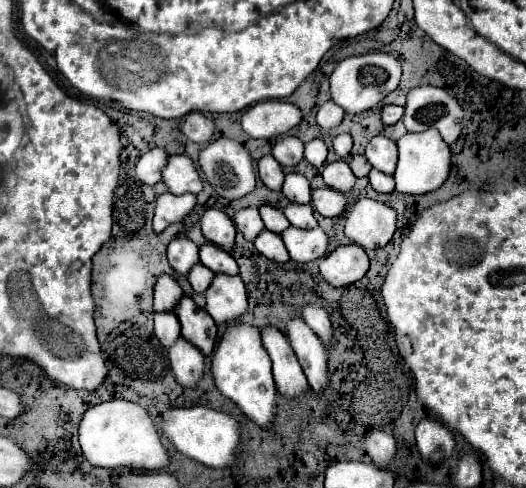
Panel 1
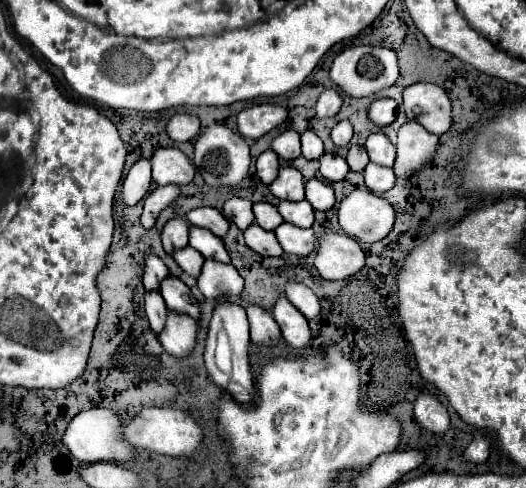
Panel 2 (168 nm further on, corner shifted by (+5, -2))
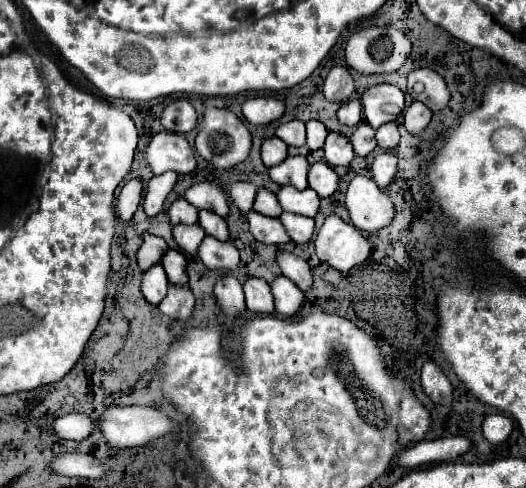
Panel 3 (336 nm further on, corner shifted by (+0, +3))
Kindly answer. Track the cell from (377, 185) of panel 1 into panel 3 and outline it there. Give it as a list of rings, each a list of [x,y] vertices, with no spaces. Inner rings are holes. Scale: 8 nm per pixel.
[[[384,152],[384,154],[376,156],[376,160],[372,164],[372,178],[378,184],[378,188],[384,190],[394,180],[394,176],[398,172],[396,164],[398,164],[398,158],[392,152]]]

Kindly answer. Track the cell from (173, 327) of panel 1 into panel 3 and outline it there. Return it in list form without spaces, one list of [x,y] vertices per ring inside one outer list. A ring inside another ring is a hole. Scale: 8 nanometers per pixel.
[[[152,266],[152,270],[144,272],[142,294],[150,304],[158,306],[164,300],[166,290],[168,290],[168,278],[166,278],[166,272],[162,266]]]

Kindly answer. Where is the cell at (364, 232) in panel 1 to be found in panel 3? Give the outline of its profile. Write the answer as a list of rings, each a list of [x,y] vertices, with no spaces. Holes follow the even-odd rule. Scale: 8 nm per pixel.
[[[356,176],[346,192],[346,208],[352,224],[360,232],[376,232],[388,226],[396,214],[392,200],[372,178]]]

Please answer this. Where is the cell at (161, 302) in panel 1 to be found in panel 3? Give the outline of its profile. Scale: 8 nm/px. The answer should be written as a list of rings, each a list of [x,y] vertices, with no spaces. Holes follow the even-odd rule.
[[[144,234],[144,244],[138,250],[138,266],[146,272],[150,270],[154,264],[162,262],[162,256],[166,254],[168,246],[162,238],[152,236],[152,234]]]

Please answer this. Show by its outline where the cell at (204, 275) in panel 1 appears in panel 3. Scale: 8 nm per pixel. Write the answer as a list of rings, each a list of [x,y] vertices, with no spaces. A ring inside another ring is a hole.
[[[192,224],[192,226],[174,226],[172,230],[174,234],[174,240],[176,244],[180,246],[182,252],[190,254],[190,256],[196,256],[198,254],[198,248],[200,248],[200,242],[204,240],[204,232],[200,230],[198,224]]]

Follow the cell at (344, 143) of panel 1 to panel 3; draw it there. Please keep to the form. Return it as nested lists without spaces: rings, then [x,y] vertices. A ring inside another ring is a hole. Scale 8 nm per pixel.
[[[358,100],[344,102],[340,106],[340,110],[338,110],[338,120],[344,126],[358,126],[360,124],[360,118],[362,118],[362,106],[360,106]]]

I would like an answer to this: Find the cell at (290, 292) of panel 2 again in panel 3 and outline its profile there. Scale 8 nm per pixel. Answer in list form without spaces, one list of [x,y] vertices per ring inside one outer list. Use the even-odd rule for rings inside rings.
[[[282,252],[278,256],[278,266],[286,278],[290,278],[302,292],[308,292],[312,288],[312,272],[304,258],[298,258],[294,254]]]

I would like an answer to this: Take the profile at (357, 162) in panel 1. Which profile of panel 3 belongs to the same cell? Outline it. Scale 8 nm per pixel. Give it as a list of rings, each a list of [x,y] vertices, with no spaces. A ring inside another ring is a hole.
[[[358,124],[352,138],[350,138],[354,152],[358,156],[368,156],[374,148],[376,148],[376,140],[374,140],[374,128],[370,128],[368,124]]]

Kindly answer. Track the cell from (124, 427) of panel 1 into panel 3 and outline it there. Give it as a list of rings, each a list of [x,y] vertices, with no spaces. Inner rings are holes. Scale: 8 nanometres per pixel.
[[[72,412],[54,420],[54,432],[64,440],[76,440],[76,442],[86,440],[96,430],[96,426],[98,422],[94,418],[80,412]]]

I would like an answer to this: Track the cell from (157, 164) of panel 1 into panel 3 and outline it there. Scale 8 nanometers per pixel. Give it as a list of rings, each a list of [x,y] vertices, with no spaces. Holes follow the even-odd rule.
[[[132,178],[124,184],[124,188],[120,190],[118,194],[118,200],[116,200],[116,214],[122,218],[122,220],[130,220],[140,204],[140,198],[142,198],[142,180],[140,178]]]

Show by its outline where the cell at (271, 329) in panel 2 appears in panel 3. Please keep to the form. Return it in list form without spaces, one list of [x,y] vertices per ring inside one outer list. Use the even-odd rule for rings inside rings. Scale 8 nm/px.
[[[248,278],[244,282],[246,306],[254,314],[274,314],[274,298],[270,286],[260,278]]]

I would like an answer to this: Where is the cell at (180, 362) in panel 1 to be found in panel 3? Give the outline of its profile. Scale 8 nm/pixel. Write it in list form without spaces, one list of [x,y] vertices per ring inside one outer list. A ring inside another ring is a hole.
[[[170,286],[166,298],[158,304],[158,308],[162,314],[170,316],[172,320],[186,322],[192,314],[192,308],[194,308],[194,296],[192,296],[190,288]]]

